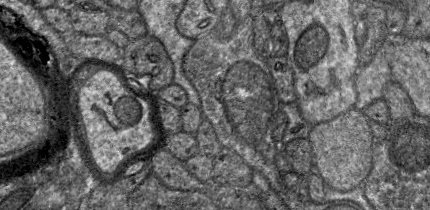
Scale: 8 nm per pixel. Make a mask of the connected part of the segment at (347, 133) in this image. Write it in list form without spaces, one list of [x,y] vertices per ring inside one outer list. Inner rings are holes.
[[[352,108],[330,121],[314,125],[308,140],[312,148],[314,171],[326,186],[347,192],[364,183],[372,168],[375,143],[364,110]]]

